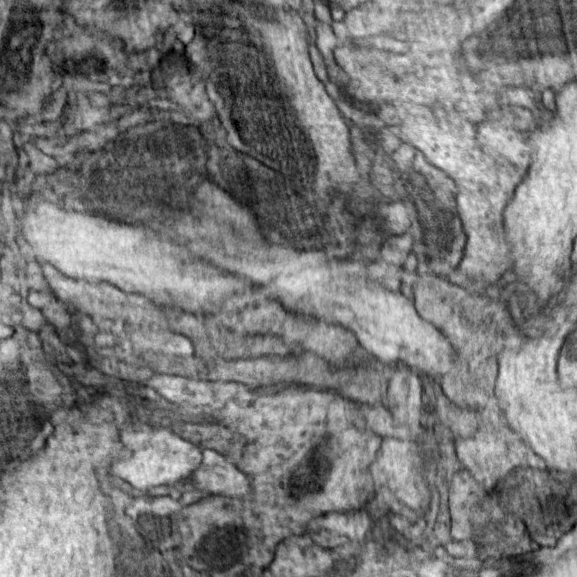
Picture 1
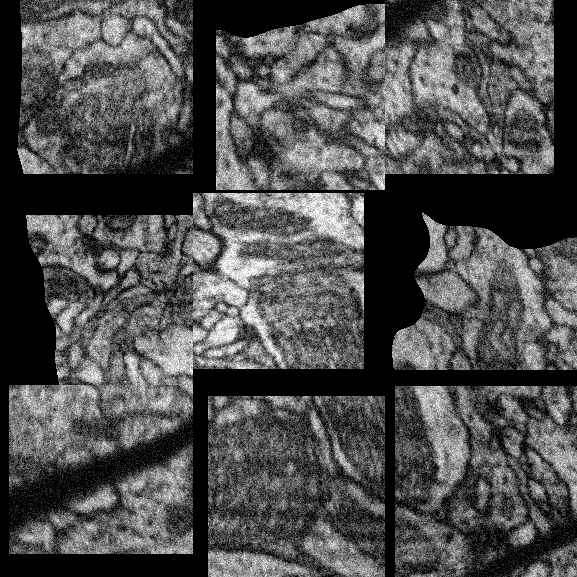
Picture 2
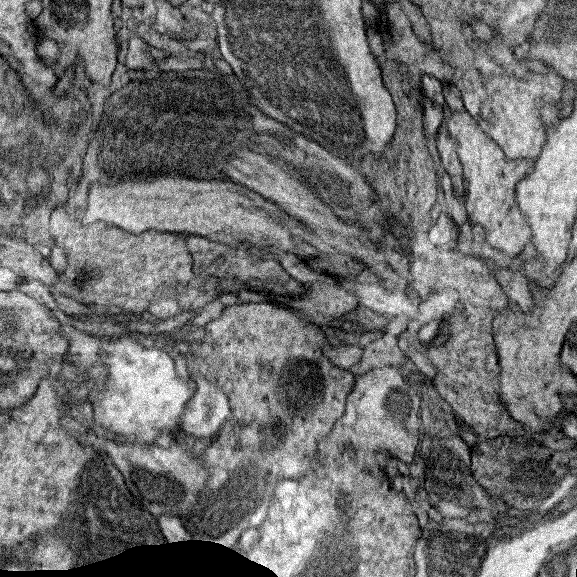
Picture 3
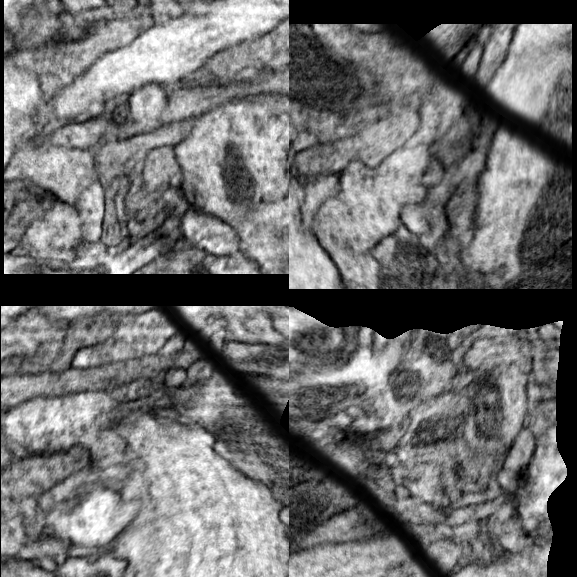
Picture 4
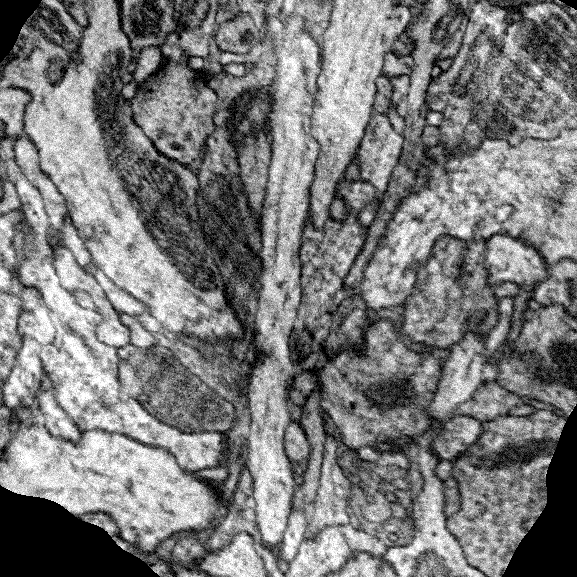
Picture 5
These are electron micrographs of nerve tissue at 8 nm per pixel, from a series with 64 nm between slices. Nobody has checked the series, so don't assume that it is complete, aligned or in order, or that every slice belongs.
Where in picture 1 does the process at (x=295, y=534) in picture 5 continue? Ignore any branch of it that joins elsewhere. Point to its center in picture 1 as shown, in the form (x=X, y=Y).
(x=457, y=420)

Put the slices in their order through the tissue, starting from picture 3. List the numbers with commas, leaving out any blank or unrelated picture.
3, 2, 1, 4, 5

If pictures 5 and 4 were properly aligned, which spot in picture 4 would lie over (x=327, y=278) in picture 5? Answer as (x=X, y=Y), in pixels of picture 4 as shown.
(x=13, y=359)

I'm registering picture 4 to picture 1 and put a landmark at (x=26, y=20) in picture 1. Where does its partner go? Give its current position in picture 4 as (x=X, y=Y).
(x=482, y=378)

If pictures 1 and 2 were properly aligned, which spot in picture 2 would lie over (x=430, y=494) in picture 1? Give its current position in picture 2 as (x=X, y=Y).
(x=482, y=108)

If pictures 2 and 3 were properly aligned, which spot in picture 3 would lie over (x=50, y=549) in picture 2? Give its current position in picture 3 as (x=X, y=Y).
(x=176, y=479)

